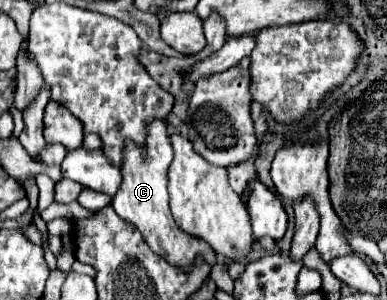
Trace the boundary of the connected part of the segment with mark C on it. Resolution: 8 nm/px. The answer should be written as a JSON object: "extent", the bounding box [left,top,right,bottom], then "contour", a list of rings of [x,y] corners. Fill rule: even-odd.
{"extent":[112,119,216,273],"contour":[[[156,119],[156,123],[152,123],[152,127],[148,127],[148,143],[144,149],[132,147],[132,143],[128,143],[128,147],[126,147],[124,167],[120,169],[124,181],[112,199],[112,207],[124,221],[132,223],[144,235],[144,241],[148,243],[148,247],[156,255],[166,259],[172,267],[188,273],[194,269],[198,257],[204,259],[210,267],[214,267],[216,253],[212,251],[212,247],[208,247],[208,243],[200,243],[198,239],[192,239],[192,235],[184,235],[184,231],[180,231],[172,219],[170,205],[168,205],[170,203],[168,167],[172,160],[173,149],[166,123],[162,119]],[[142,153],[146,153],[146,159],[142,157]]]}

